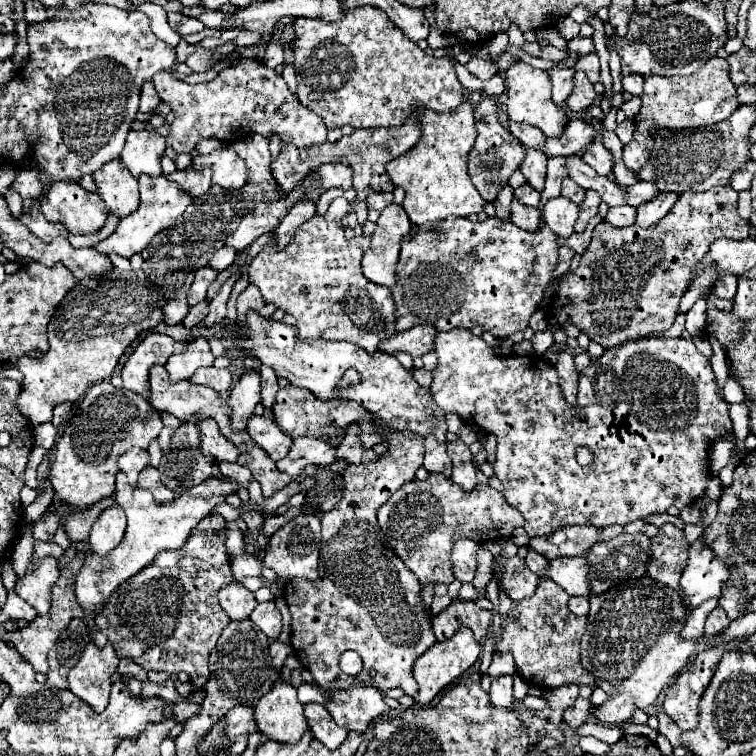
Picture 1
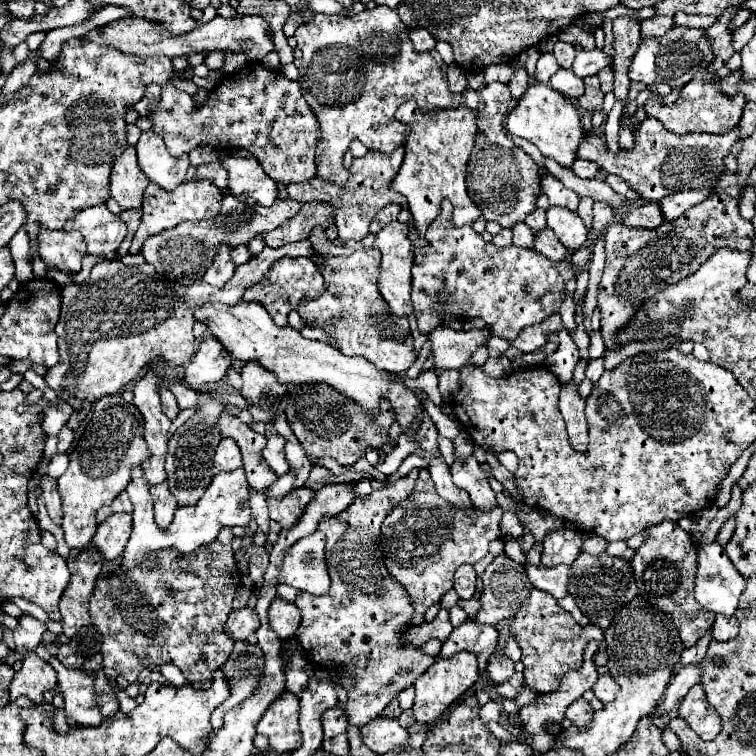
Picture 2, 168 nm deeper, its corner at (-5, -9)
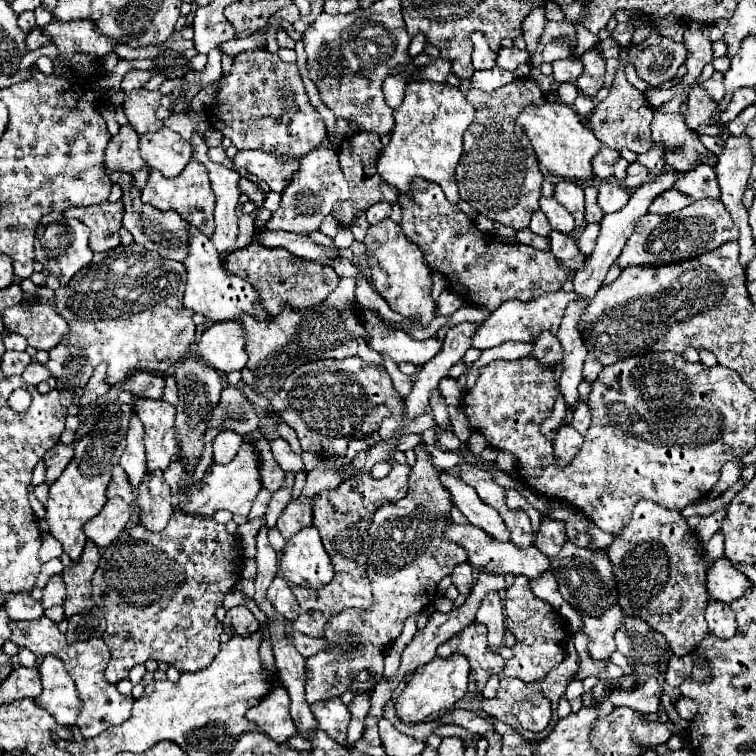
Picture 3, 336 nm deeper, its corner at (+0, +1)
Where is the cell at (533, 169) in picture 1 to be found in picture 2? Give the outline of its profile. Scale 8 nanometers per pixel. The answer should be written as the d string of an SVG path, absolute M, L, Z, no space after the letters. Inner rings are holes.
M544 173L542 179L540 179L540 189L542 193L550 199L550 207L558 205L558 207L566 207L570 211L576 211L576 205L578 205L578 195L570 189L566 189L562 185L562 181L558 181L556 177L552 177L550 173Z

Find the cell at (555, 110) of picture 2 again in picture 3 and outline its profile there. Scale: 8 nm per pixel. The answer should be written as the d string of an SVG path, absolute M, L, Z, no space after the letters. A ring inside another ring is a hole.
M557 101L557 103L545 103L541 107L525 107L521 111L521 115L517 117L517 125L525 129L539 163L555 177L565 179L565 181L573 181L573 183L581 183L581 181L589 181L595 179L595 173L591 169L591 161L595 157L595 153L599 153L599 149L603 147L599 139L595 139L595 135L581 123L579 115L565 103Z

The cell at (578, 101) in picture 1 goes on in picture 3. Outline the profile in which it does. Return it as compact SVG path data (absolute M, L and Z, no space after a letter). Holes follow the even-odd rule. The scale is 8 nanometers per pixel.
M597 43L581 55L581 61L585 71L579 75L575 85L583 95L595 97L595 93L603 87L603 79L605 79L605 59L599 57Z

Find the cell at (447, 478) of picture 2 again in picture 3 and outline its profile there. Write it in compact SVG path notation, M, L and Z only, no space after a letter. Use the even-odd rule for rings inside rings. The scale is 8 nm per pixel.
M441 473L439 479L451 491L453 505L467 517L467 521L471 525L481 527L487 535L491 535L497 541L510 541L511 533L509 533L507 525L503 523L501 515L493 507L483 505L483 501L477 497L473 487L465 485L461 479L457 479L449 473Z

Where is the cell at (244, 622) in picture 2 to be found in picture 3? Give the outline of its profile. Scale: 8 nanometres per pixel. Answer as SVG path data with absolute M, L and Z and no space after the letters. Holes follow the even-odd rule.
M233 607L227 611L227 617L223 621L223 629L227 635L239 635L239 637L247 637L253 635L255 631L259 631L259 621L255 619L255 615L245 607Z

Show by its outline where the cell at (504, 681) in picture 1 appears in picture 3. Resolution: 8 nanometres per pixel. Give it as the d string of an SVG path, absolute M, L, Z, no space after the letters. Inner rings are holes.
M487 593L487 597L483 599L483 605L477 611L475 621L487 625L487 629L489 629L489 649L493 653L499 653L499 649L503 645L503 633L505 633L503 605L501 605L499 593Z

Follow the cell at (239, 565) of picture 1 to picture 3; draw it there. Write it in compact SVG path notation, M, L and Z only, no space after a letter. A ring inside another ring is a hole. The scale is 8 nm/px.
M311 525L291 537L279 557L281 575L293 585L321 589L333 579L333 565L323 549L319 531Z

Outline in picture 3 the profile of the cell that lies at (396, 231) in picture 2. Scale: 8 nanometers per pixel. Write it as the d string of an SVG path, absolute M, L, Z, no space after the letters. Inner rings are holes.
M391 219L371 225L363 243L369 253L369 273L375 291L389 303L395 313L401 313L403 317L413 317L427 327L435 317L437 301L431 297L433 271L423 261L423 251L415 243L411 243L401 227Z

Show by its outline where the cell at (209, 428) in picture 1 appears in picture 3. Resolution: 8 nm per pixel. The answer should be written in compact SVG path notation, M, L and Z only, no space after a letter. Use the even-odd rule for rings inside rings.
M221 431L215 441L213 441L213 449L215 449L215 455L213 455L213 461L223 465L223 463L229 463L239 447L243 443L243 437L239 433L233 433L233 431Z

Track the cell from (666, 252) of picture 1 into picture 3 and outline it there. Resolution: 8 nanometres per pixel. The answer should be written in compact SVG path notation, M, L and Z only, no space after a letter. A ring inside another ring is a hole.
M699 199L693 205L681 209L679 213L673 215L643 215L625 243L617 263L621 267L627 265L669 265L669 263L679 263L691 257L697 257L701 253L713 251L719 245L727 241L737 241L739 239L739 229L735 229L735 223L731 221L731 215L727 209L721 205L721 201L715 199Z

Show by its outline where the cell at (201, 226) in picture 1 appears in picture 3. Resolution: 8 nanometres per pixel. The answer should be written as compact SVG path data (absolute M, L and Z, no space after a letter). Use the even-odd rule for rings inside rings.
M105 167L107 177L111 179L111 183L119 185L123 189L123 203L125 203L125 219L123 219L123 227L135 237L135 243L143 245L145 249L157 251L161 257L165 259L175 259L175 261L183 261L187 257L187 249L189 249L189 241L187 241L187 221L183 221L175 211L159 211L151 205L145 205L141 201L141 191L137 187L133 187L133 175L127 173L109 173L109 169Z

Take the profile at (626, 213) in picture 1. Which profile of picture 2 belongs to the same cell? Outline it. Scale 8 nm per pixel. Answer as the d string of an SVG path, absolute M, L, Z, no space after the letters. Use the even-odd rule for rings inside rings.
M642 203L634 211L626 213L622 223L626 227L648 227L648 229L654 229L654 227L658 227L662 223L662 213L660 213L658 203Z

